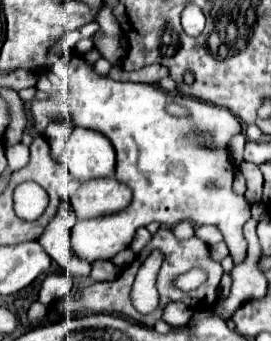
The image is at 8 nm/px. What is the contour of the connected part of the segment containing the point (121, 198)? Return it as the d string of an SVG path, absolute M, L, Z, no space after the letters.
M94 178L82 182L72 198L74 212L80 220L96 218L124 210L132 200L132 190L116 178Z

